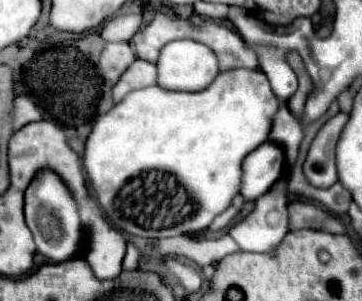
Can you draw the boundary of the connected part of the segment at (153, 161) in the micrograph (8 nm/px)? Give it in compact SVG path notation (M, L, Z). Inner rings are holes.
M244 68L220 72L210 88L200 92L170 92L148 86L126 94L112 110L96 118L84 144L82 166L96 202L118 230L134 236L168 238L206 230L238 194L242 158L266 142L276 108L278 100L272 96L266 74Z

